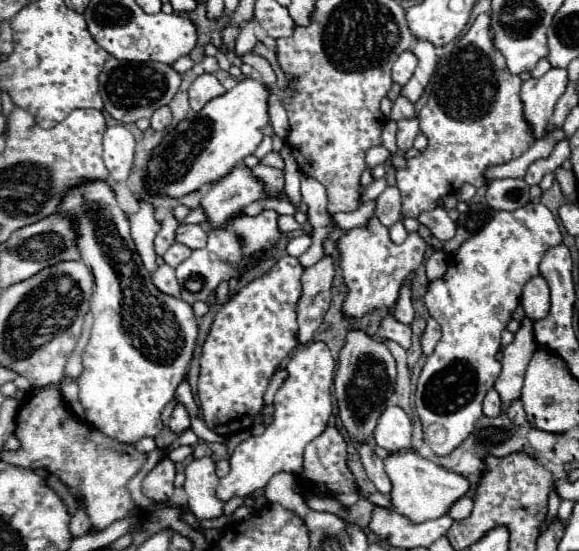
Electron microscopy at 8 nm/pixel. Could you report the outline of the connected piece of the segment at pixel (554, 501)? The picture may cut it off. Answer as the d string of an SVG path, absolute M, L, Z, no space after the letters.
M552 485L552 489L550 489L550 497L548 497L548 515L546 515L546 521L542 523L542 529L546 529L546 525L554 519L554 515L558 513L558 507L560 507L560 495L556 493L556 487Z

